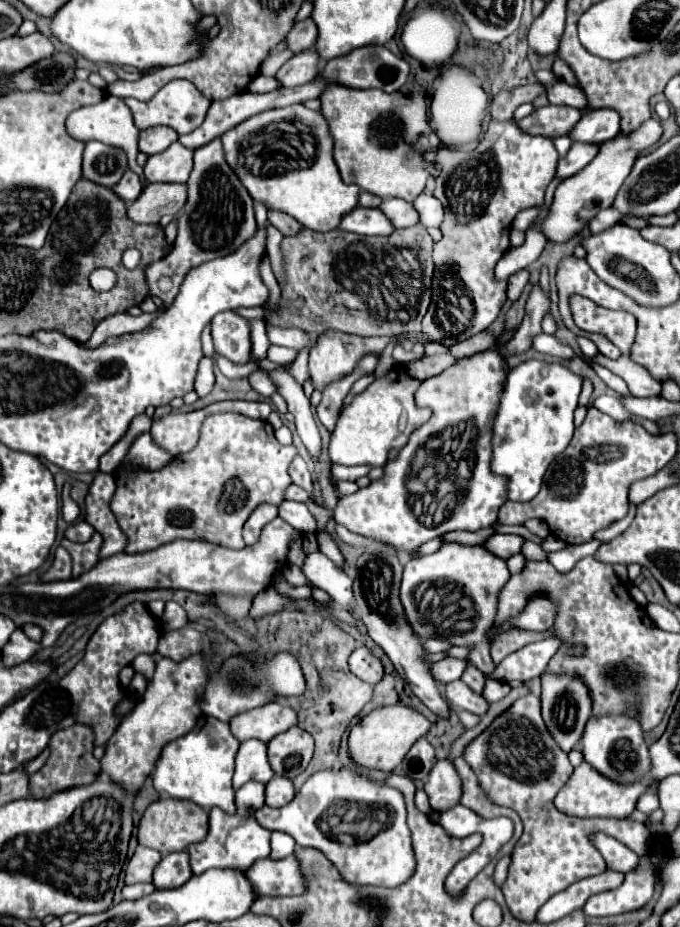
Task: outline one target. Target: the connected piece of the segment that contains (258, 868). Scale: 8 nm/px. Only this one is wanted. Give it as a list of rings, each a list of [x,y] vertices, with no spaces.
[[[294,855],[280,861],[258,859],[258,863],[254,863],[246,871],[246,877],[258,897],[302,895],[302,891],[306,889]]]

